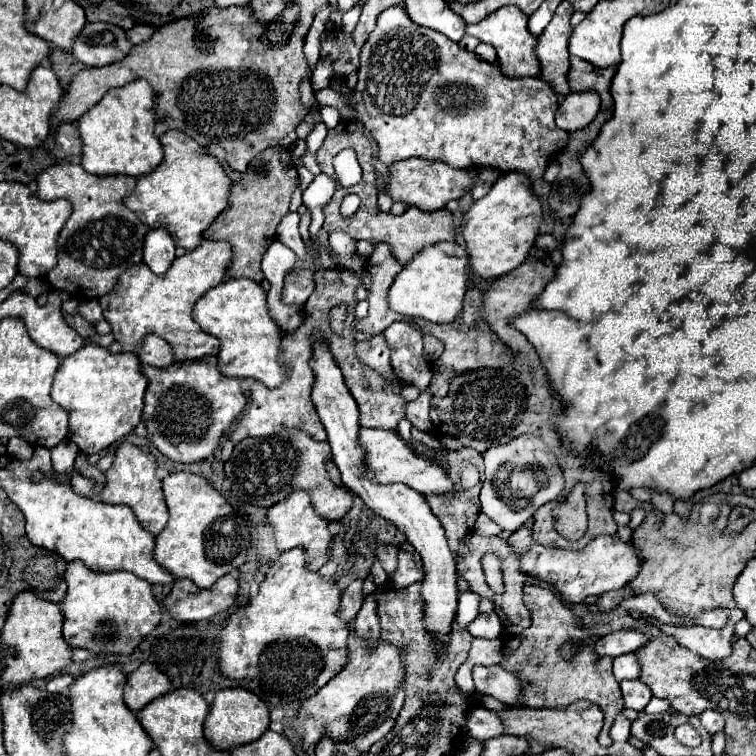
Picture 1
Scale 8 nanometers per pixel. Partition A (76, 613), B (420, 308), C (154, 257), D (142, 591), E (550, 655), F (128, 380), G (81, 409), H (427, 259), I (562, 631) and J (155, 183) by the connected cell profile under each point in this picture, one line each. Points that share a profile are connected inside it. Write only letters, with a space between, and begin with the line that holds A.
A D
B H
C
E I
F G
J

